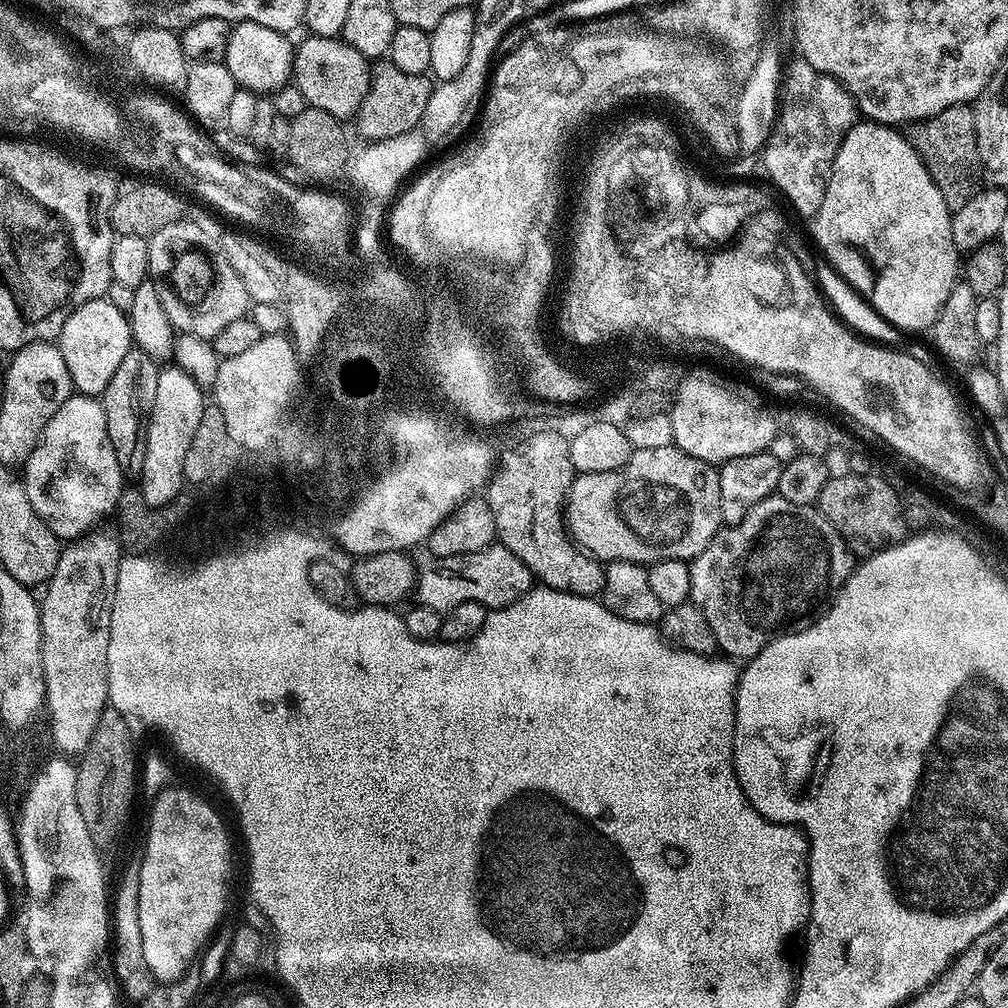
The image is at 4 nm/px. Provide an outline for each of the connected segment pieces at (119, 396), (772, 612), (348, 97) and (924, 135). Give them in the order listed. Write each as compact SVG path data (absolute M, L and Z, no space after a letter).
M133 346L122 358L110 386L106 386L102 403L106 410L106 428L110 434L110 446L118 454L118 466L122 466L125 477L138 478L144 473L145 437L148 434L148 422L152 418L154 394L158 394L158 374L161 365L150 354Z
M773 494L766 497L762 502L758 502L758 506L751 508L746 514L746 518L742 518L742 522L721 527L720 531L714 534L710 546L706 546L706 550L702 550L702 554L698 554L691 560L688 569L690 570L691 603L695 604L698 610L705 615L706 622L709 623L710 630L713 631L714 638L717 639L719 651L733 661L747 662L753 656L760 655L760 652L768 647L768 643L777 640L779 636L784 636L787 632L800 632L803 628L809 628L816 621L816 617L827 609L830 601L852 575L854 557L844 539L838 534L838 530L834 530L834 526L830 526L830 522L826 522L826 518L820 513L819 507L811 504L794 506L794 502L786 502L786 498L782 498L779 494Z
M311 34L305 37L301 44L295 45L292 53L291 83L302 90L309 106L341 118L355 117L366 98L372 77L369 57L358 54L358 50L354 50L354 46L347 44L343 38Z
M971 103L955 104L942 114L917 120L906 132L909 142L916 147L930 178L942 190L942 198L950 210L966 206L978 190L982 180L982 165L976 141L976 113Z

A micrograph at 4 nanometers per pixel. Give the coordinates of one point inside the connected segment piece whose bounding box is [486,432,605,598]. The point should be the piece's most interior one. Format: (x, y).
(526, 494)

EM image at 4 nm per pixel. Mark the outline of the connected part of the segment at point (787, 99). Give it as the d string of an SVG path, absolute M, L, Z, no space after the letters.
M796 58L792 65L787 65L786 75L782 80L779 93L779 107L776 123L762 151L762 168L768 171L772 184L792 203L792 208L800 216L811 218L816 215L818 206L826 194L828 175L832 172L832 163L846 138L858 120L858 109L851 94L837 80L814 70L810 62Z

